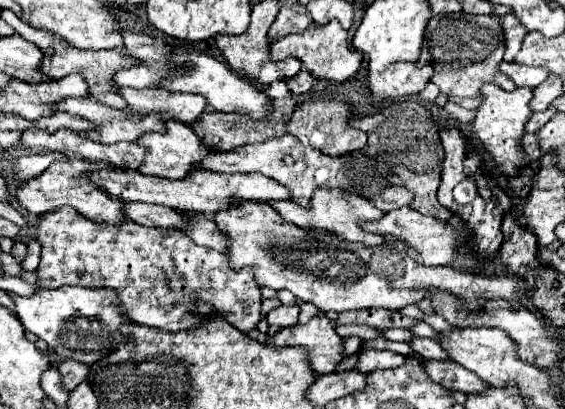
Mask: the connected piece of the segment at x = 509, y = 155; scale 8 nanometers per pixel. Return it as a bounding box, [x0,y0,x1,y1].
[471,84,533,176]

